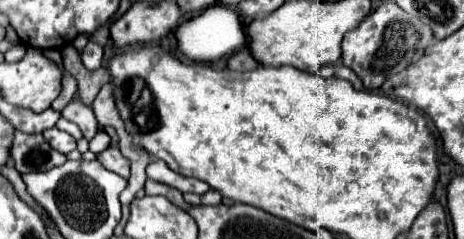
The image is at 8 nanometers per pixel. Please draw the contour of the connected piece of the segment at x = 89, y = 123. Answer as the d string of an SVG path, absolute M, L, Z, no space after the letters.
M81 101L69 103L69 105L61 111L61 115L63 115L65 119L73 121L75 125L79 125L79 129L83 131L83 135L85 135L87 141L91 141L91 139L97 135L97 131L99 131L99 123L97 123L91 107L83 105Z

